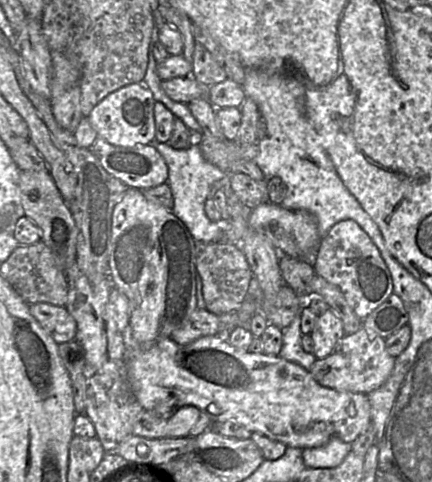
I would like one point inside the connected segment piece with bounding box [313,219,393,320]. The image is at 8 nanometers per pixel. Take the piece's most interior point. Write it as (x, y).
(347, 257)

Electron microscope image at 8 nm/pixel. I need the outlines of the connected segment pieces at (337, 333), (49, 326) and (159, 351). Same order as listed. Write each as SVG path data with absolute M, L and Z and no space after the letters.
M327 310L318 315L310 333L313 340L313 354L317 359L328 356L345 336L343 323L332 311Z
M47 303L30 305L31 315L41 327L49 333L57 344L73 341L77 324L66 306L54 306Z
M203 336L188 345L179 345L171 337L163 338L154 343L148 350L127 359L128 380L131 389L141 407L147 411L154 411L162 403L174 401L175 409L183 406L195 406L209 416L212 422L231 421L242 425L250 432L259 432L272 440L280 441L287 447L301 449L319 447L332 439L352 443L371 423L371 406L368 396L364 393L350 391L338 391L321 386L309 371L298 364L289 362L279 356L271 356L265 353L249 353L233 347L224 336Z

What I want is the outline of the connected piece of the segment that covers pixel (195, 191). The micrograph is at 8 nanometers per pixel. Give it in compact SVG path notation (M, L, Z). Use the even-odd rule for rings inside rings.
M154 139L151 143L158 153L163 157L168 167L166 183L169 185L172 197L172 213L177 216L187 227L190 234L197 242L220 242L224 240L224 233L229 229L230 218L211 221L205 214L205 201L209 198L214 183L221 180L230 172L223 172L215 165L207 162L200 150L200 146L191 145L187 149L174 149L168 143L159 143Z

